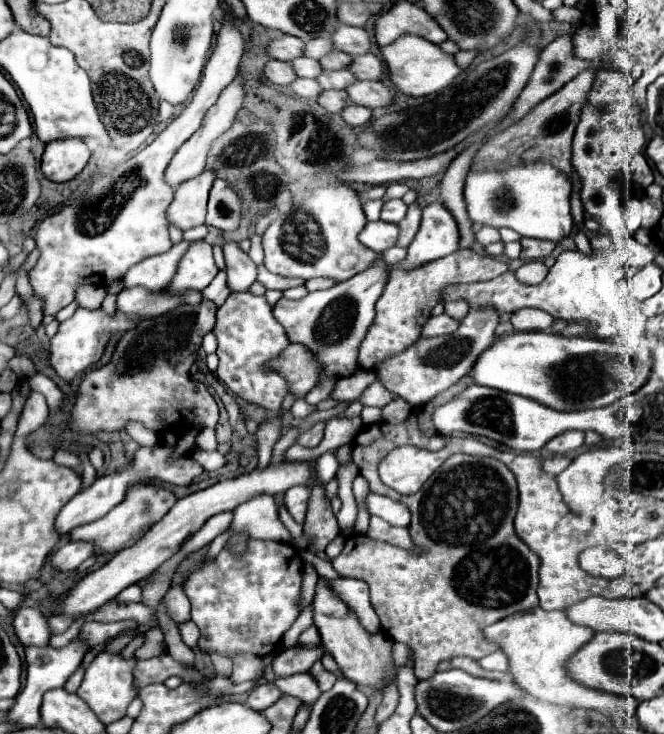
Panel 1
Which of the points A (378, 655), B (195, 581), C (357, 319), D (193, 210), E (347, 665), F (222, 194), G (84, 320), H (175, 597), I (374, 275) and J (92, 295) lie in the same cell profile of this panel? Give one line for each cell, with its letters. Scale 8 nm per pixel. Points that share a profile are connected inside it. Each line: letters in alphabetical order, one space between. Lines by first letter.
A E
B
C I
D
F
G
H
J

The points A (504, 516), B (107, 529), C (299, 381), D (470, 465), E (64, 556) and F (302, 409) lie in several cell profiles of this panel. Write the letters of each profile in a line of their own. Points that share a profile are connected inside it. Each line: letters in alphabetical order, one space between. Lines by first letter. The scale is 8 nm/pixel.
A D
B
C
E
F

